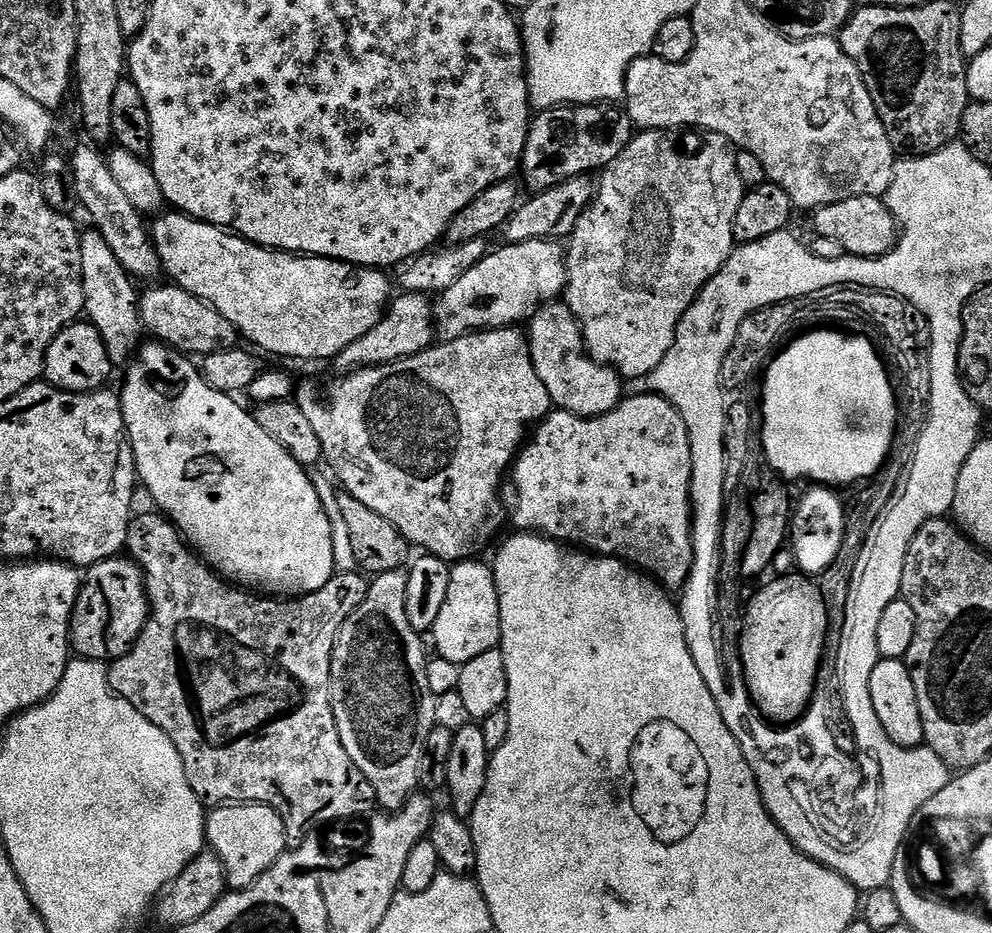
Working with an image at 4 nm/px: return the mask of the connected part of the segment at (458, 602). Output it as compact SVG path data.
M469 558L451 565L450 586L446 590L446 602L438 613L438 622L434 622L430 640L436 643L439 659L448 660L452 664L465 664L470 658L478 658L478 654L486 654L486 650L497 647L500 642L500 599L496 589L496 577L493 569L479 564L476 558Z

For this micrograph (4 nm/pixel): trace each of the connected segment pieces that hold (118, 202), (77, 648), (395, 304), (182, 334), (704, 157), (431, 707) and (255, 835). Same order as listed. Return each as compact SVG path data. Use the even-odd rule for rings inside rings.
M83 143L70 152L72 173L78 186L78 198L83 211L86 210L92 215L92 220L96 223L93 224L95 231L106 238L106 244L110 246L110 250L114 250L114 258L122 262L129 276L137 281L152 280L156 275L159 277L162 272L160 259L146 224L144 228L145 217L136 209L134 202L126 198L126 193L122 186L118 186L114 174L110 174L105 153L97 150L91 143Z
M113 558L92 565L83 577L72 611L70 644L75 655L101 662L125 656L142 634L149 611L148 594L144 590L144 573L135 560Z
M404 292L389 303L388 310L378 322L378 326L374 326L370 334L362 334L358 342L346 346L346 350L342 350L340 355L335 357L334 364L344 368L340 370L355 370L404 360L408 356L424 351L425 348L432 347L437 336L433 301L420 292Z
M175 286L168 288L152 288L139 297L140 318L145 329L153 332L155 339L161 344L175 348L177 352L193 354L197 352L200 358L211 352L225 352L237 347L238 333L229 320L222 318L218 310L214 310L204 300L199 300L194 294Z
M644 130L633 135L632 141L628 143L626 150L622 150L619 158L603 169L592 205L578 218L574 230L570 233L570 239L567 241L569 244L566 244L568 287L564 289L562 296L568 309L576 315L576 319L580 322L580 328L584 332L584 347L593 360L616 369L621 377L627 378L629 381L631 381L630 379L636 380L639 376L640 379L646 378L656 369L658 362L662 362L662 358L666 358L666 350L670 350L670 346L674 342L678 322L686 314L688 307L696 301L701 290L716 277L718 270L722 270L724 263L731 258L736 244L734 214L738 214L738 206L742 206L742 198L746 191L742 178L738 178L737 149L726 137L719 136L716 132L707 133L708 141L693 156L683 156L676 149L675 142L668 136L671 135L664 130Z
M395 568L371 577L366 598L346 618L340 628L332 651L332 709L338 726L338 738L350 754L354 766L370 782L376 791L376 804L385 808L385 813L397 812L420 788L418 765L426 750L426 738L437 727L437 696L430 690L426 670L430 659L424 653L425 637L410 626L406 618L406 586L408 568Z
M229 802L223 806L213 807L207 813L204 822L204 835L207 847L222 862L229 889L232 890L249 888L257 878L266 874L266 870L270 870L270 866L274 866L274 862L289 847L288 840L290 840L289 833L284 830L282 818L269 804L251 802Z

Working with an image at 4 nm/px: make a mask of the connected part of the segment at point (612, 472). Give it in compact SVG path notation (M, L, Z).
M643 394L621 400L619 406L604 416L585 418L569 412L553 410L540 421L538 427L531 433L522 451L514 461L510 472L510 480L516 483L516 512L525 520L529 529L550 536L554 540L579 546L592 554L615 556L617 560L643 570L649 577L655 578L665 589L683 589L688 576L692 573L692 455L690 454L690 434L686 430L686 422L682 422L682 414L674 410L668 400L655 394Z

